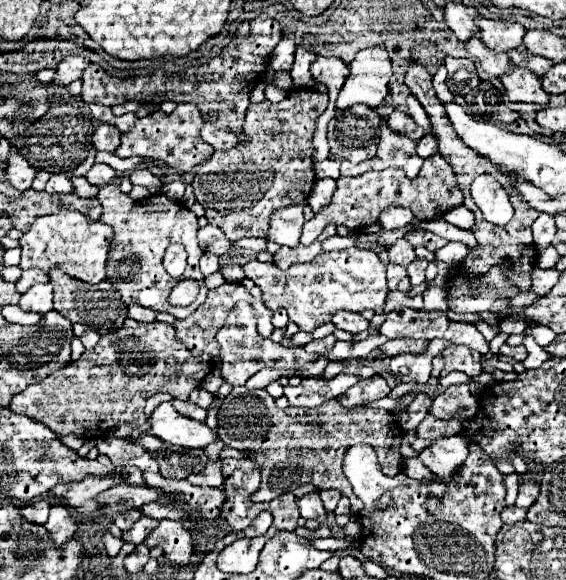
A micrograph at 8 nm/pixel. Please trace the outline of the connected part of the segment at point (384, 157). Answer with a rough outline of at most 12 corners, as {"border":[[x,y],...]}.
{"border":[[380,123],[378,153],[364,163],[344,161],[340,173],[358,177],[372,169],[400,167],[414,179],[424,159],[416,143]]}

